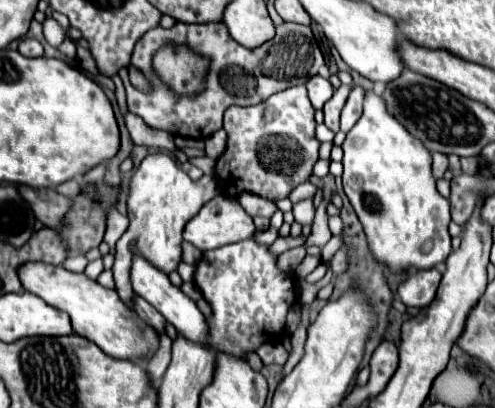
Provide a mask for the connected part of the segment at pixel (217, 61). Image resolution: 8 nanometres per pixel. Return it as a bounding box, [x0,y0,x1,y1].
[120,23,324,139]

